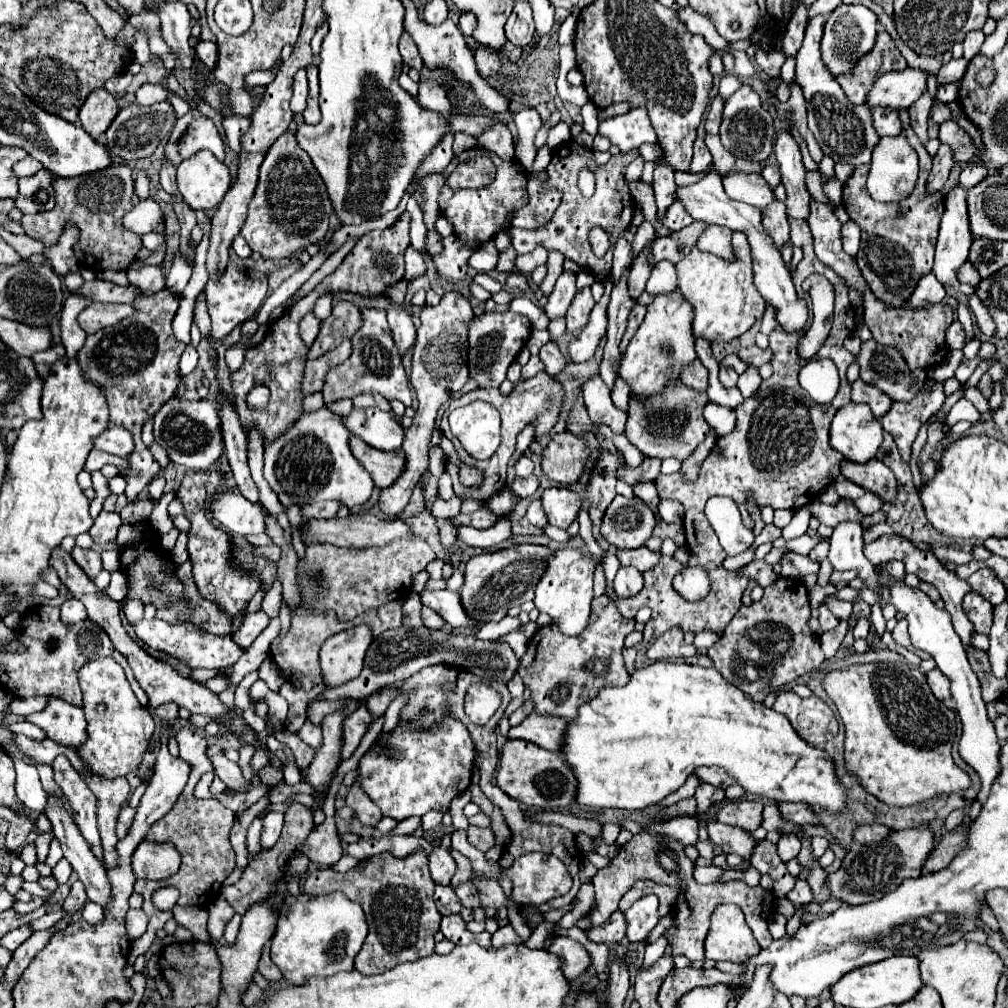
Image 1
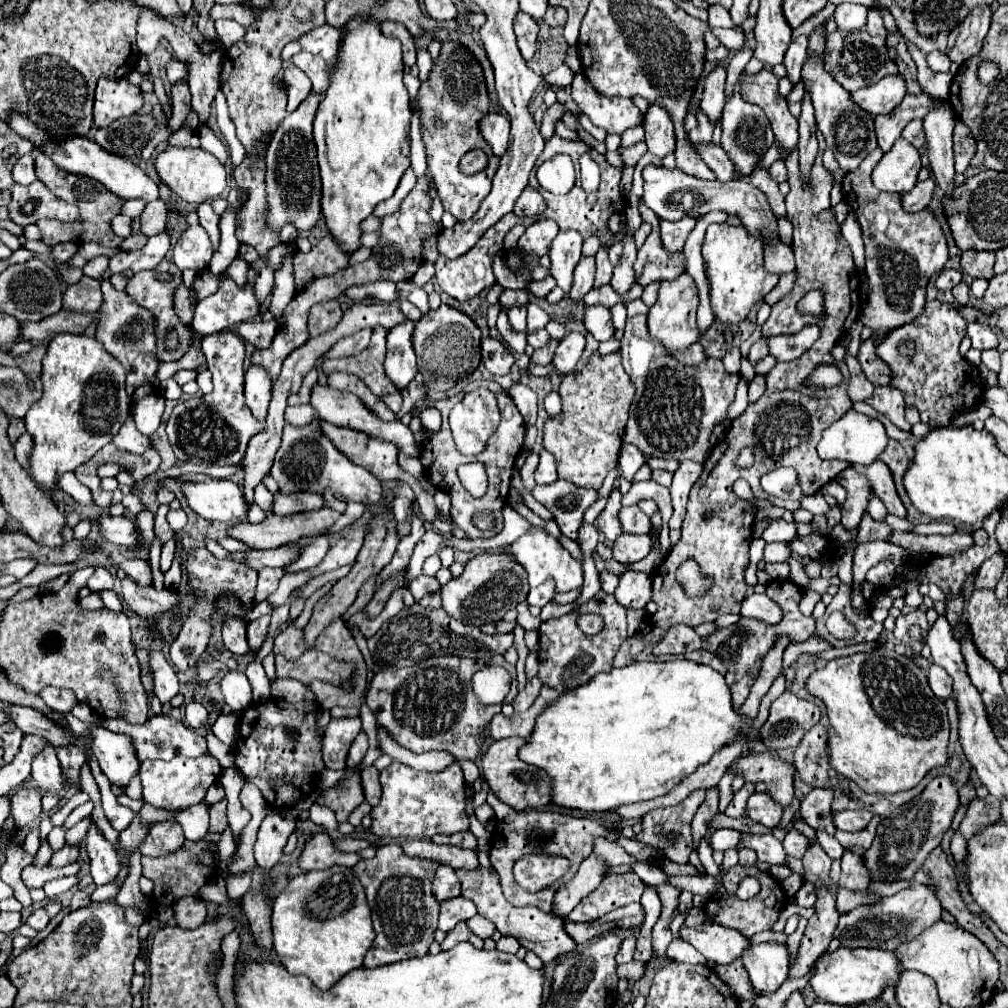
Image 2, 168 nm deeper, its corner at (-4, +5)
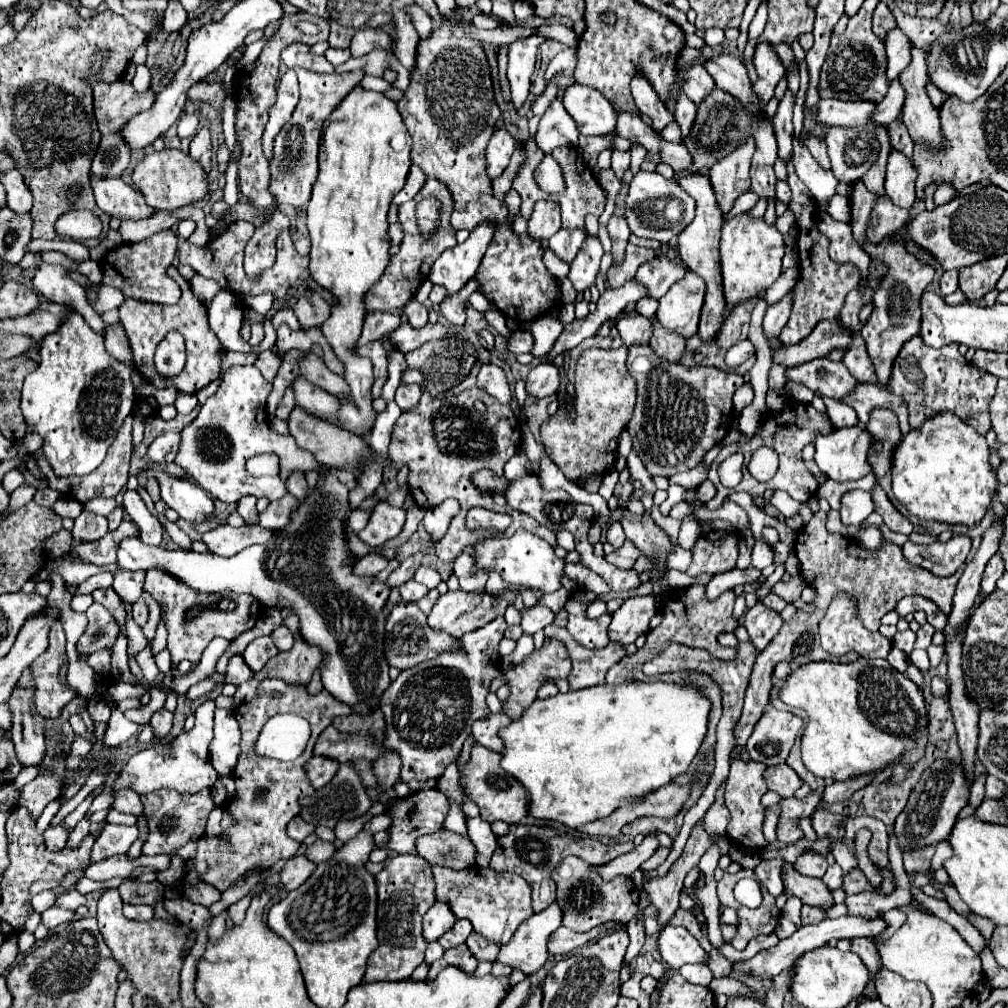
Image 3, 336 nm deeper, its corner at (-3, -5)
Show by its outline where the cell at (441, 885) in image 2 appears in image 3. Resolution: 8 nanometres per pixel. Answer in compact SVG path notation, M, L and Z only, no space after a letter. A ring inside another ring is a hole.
M435 901L433 907L425 913L425 919L423 919L423 931L425 931L425 939L427 941L437 941L437 937L445 931L449 931L455 923L455 915L451 911L451 907L447 903L439 903Z

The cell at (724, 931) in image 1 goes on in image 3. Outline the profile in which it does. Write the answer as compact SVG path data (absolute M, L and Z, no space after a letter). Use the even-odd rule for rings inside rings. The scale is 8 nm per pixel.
M665 925L659 933L659 953L671 969L679 969L685 963L707 963L709 955L699 941L685 929Z

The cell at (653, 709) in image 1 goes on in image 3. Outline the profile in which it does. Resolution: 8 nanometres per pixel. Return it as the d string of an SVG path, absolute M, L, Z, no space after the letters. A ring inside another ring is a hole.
M625 681L621 685L595 685L567 691L543 701L535 699L519 721L501 729L505 743L501 767L519 779L529 791L529 815L559 821L567 827L581 827L593 819L611 815L619 807L643 801L649 793L669 785L685 773L695 759L709 727L711 701L693 683L643 683Z

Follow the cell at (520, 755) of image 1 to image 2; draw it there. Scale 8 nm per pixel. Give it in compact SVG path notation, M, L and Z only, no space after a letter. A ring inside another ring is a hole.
M510 737L510 739L500 739L488 745L488 749L482 755L482 775L490 787L490 791L506 805L512 805L516 811L524 809L538 809L550 803L550 777L524 761L518 759L518 749L524 745L524 739Z

